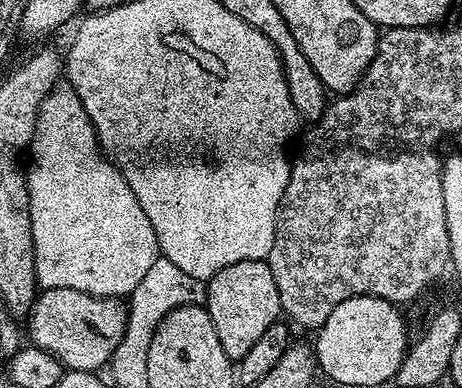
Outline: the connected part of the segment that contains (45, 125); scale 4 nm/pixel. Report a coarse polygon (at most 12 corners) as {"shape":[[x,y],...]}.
{"shape":[[77,91],[25,169],[40,290],[126,298],[160,257]]}

